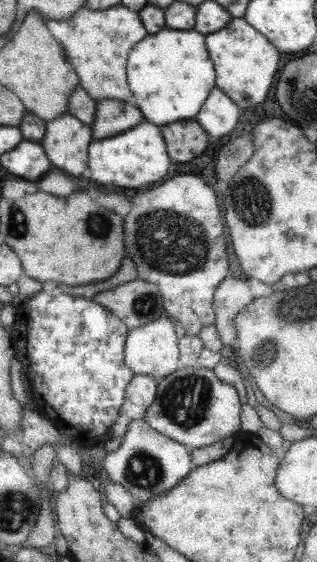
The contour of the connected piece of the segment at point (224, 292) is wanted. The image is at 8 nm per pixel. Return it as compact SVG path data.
M224 278L213 296L214 326L217 329L219 340L228 351L236 338L233 320L238 312L254 298L254 293L249 289L247 280L238 278Z

